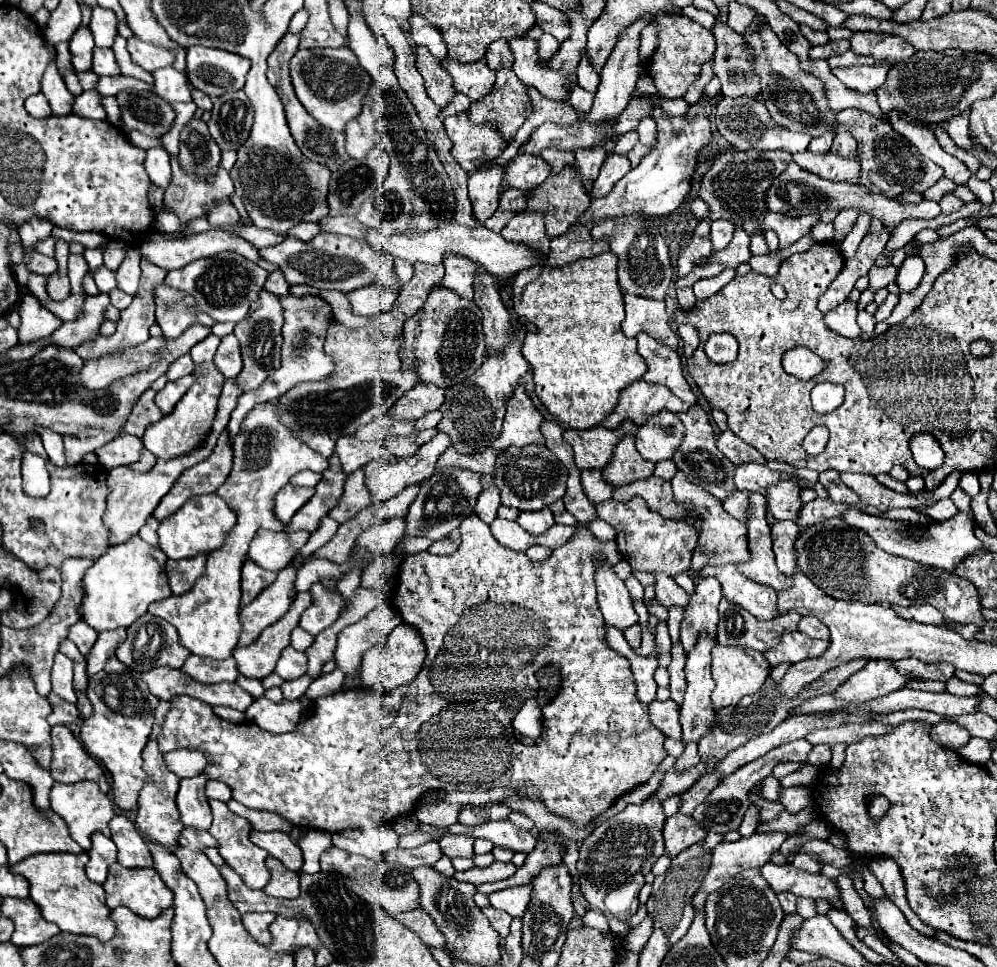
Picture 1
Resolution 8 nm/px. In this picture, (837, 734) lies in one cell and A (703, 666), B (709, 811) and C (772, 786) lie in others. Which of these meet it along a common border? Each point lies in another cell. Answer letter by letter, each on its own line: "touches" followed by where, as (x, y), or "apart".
A: apart
B: touches (808, 741)
C: apart

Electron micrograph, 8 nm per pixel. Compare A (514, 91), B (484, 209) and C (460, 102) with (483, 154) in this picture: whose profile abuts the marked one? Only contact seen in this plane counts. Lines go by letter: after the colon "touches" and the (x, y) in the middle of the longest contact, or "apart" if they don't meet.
A: touches (487, 121)
B: touches (479, 167)
C: touches (454, 114)

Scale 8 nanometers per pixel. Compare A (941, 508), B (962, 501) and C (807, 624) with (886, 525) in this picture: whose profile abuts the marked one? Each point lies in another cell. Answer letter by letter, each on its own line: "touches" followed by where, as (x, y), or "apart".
A: touches (945, 519)
B: touches (964, 511)
C: apart

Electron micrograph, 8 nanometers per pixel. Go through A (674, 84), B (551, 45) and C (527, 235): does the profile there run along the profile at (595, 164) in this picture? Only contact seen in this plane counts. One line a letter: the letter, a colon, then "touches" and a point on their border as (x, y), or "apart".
A: apart
B: apart
C: apart

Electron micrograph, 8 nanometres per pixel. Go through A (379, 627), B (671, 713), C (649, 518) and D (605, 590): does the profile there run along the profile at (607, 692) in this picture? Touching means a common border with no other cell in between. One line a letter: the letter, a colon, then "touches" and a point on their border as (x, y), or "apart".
A: touches (397, 612)
B: touches (654, 724)
C: touches (618, 550)
D: touches (596, 596)

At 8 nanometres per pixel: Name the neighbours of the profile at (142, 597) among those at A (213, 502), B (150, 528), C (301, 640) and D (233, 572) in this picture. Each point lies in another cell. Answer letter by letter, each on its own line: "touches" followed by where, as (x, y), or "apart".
A: touches (163, 552)
B: touches (146, 541)
C: apart
D: touches (156, 601)

